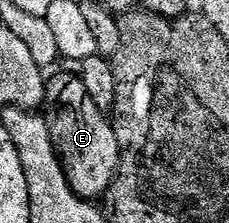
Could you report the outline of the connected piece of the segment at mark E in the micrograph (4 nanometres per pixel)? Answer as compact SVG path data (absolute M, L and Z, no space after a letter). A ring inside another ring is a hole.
M75 71L60 72L46 84L46 119L50 138L60 156L68 184L84 200L96 202L107 193L120 168L120 140L113 121L86 94L86 86Z

